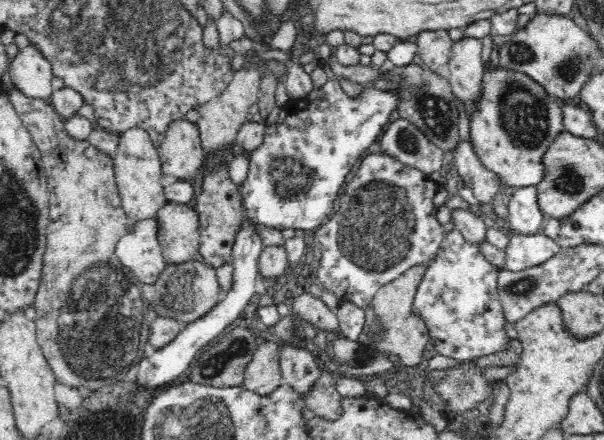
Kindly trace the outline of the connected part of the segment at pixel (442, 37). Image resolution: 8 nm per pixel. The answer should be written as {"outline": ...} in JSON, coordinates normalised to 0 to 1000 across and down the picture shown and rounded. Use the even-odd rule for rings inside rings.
{"outline":[[[735,66],[705,68],[689,77],[690,120],[712,161],[722,161],[745,134],[750,93]]]}

